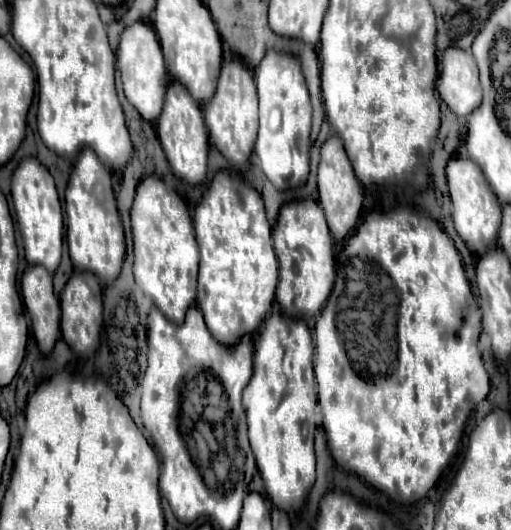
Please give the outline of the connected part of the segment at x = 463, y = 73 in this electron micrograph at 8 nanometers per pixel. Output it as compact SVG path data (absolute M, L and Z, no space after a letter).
M448 48L438 56L438 60L436 90L458 118L466 118L482 102L476 60L460 48Z

